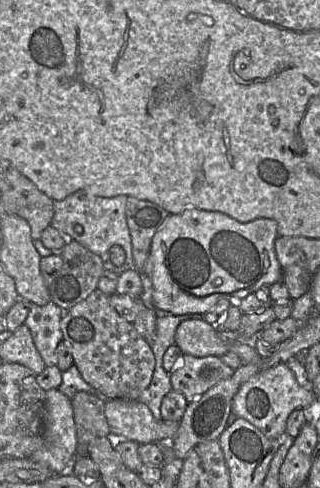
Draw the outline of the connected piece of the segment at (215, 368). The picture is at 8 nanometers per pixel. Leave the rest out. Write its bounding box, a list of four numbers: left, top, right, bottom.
[170,354,234,402]

